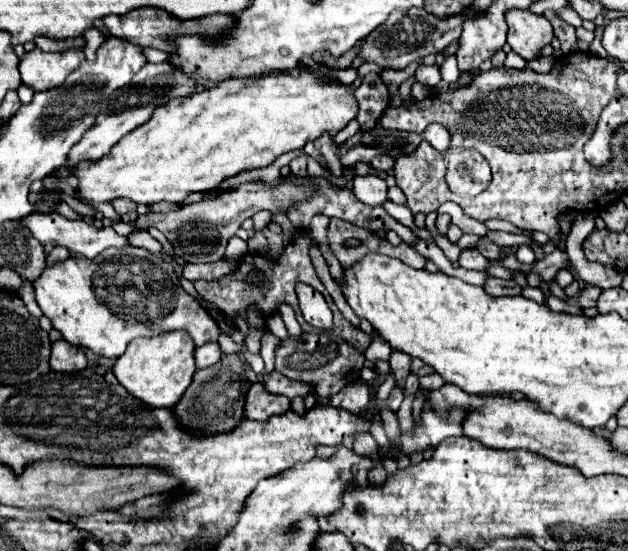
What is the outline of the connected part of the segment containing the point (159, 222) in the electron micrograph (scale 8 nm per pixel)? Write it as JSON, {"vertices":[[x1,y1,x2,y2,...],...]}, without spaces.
{"vertices":[[282,180,276,186,266,186,262,182,246,182,238,188,224,190,216,196,206,196,200,202,184,204,182,208,168,214,148,212,144,216,138,216,136,224,118,222,114,224,114,230,122,236,128,236,134,230,134,226,144,230,154,226,172,242,176,254,186,262,216,262,216,260,222,260,228,240,236,234,236,230,242,226,246,218,252,218,260,210,268,210,272,214,286,214,290,208,294,208,294,204,298,204,300,200,308,200,314,194,316,194,316,188,298,184,292,180]]}

